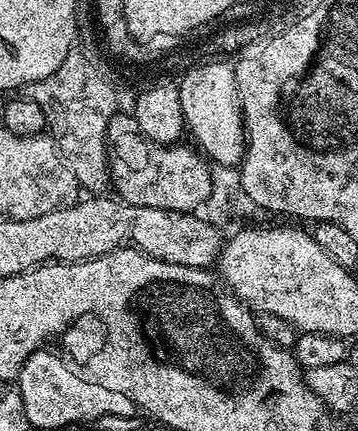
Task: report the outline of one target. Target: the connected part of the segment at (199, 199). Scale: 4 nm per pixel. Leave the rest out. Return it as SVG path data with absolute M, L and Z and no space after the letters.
M117 112L108 125L108 172L111 189L113 191L116 189L114 191L115 197L119 201L129 202L135 206L145 206L146 208L199 211L206 202L207 197L210 196L210 166L191 145L189 145L190 147L182 145L164 145L152 142L139 130L139 126L131 113Z

